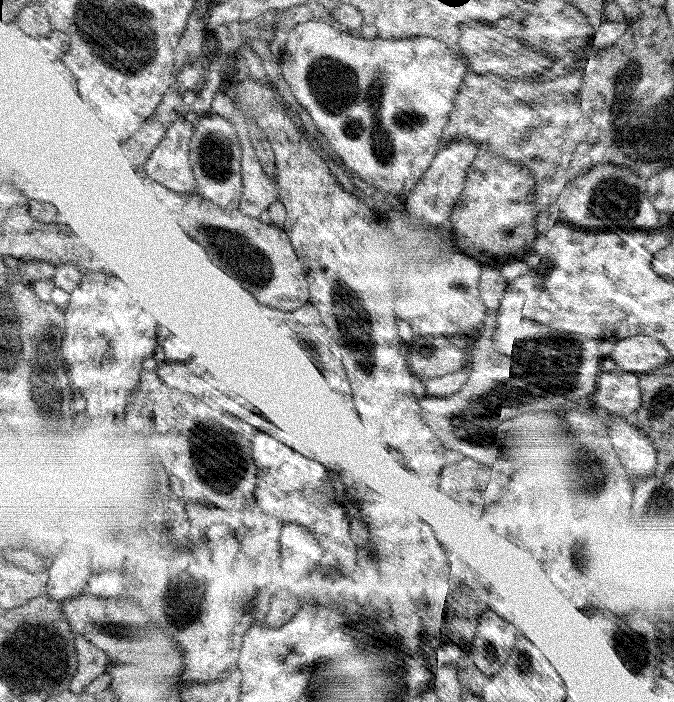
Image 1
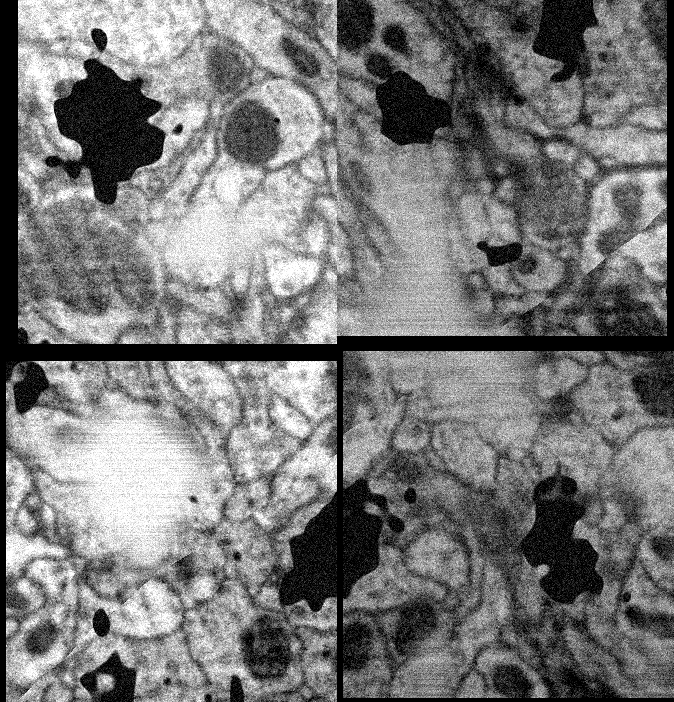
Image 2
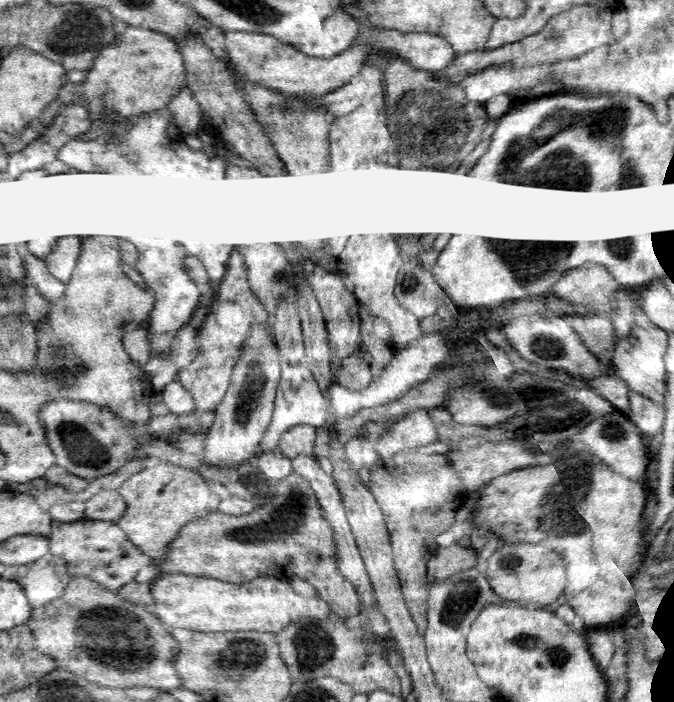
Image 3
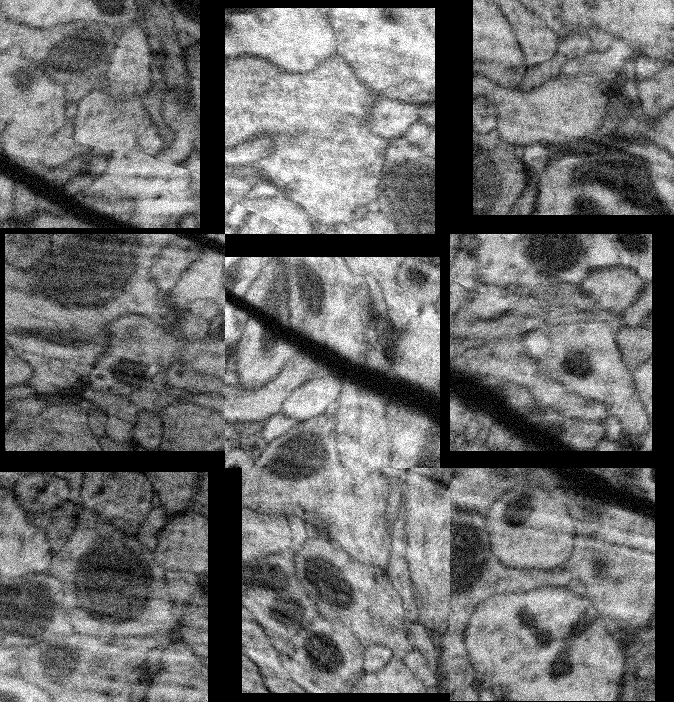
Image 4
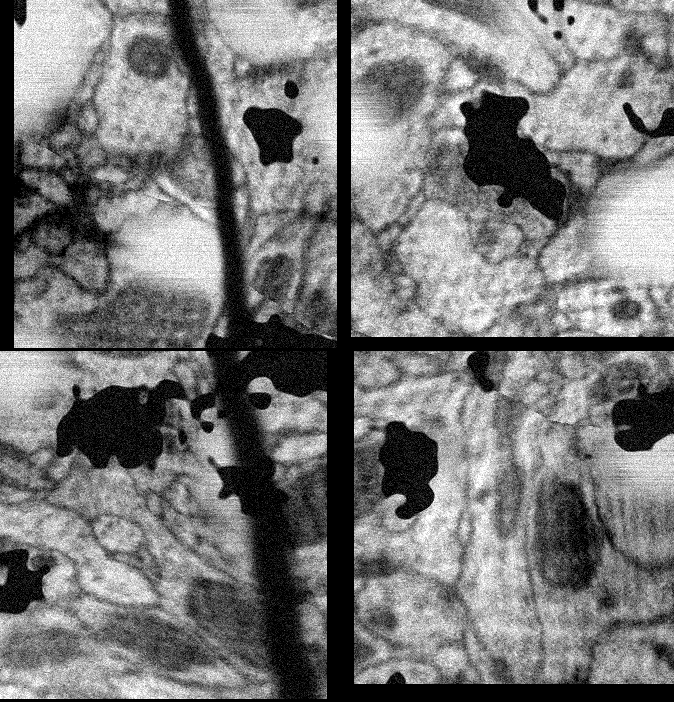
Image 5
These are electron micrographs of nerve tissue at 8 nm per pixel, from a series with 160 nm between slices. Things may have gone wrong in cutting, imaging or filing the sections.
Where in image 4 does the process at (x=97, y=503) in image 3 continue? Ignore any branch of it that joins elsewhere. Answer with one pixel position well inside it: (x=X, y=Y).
(x=147, y=430)

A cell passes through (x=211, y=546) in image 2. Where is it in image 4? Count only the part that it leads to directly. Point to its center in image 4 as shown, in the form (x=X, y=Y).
(x=61, y=524)

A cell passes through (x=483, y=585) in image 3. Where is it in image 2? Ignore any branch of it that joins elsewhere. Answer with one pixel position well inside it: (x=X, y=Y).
(x=605, y=597)

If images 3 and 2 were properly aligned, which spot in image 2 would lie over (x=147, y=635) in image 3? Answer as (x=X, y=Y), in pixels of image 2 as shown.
(x=286, y=634)

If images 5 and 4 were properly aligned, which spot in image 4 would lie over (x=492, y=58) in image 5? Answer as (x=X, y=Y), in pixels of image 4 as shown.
(x=483, y=61)

